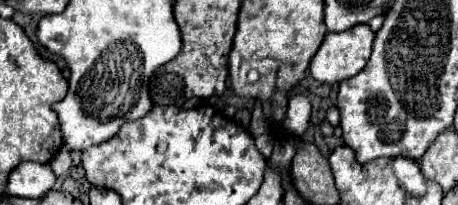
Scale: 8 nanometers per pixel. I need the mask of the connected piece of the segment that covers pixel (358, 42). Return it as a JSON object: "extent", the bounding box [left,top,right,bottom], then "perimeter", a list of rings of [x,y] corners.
{"extent":[310,24,374,84],"perimeter":[[[360,24],[348,32],[328,32],[310,62],[310,74],[322,84],[338,84],[358,74],[372,52],[374,32]]]}

